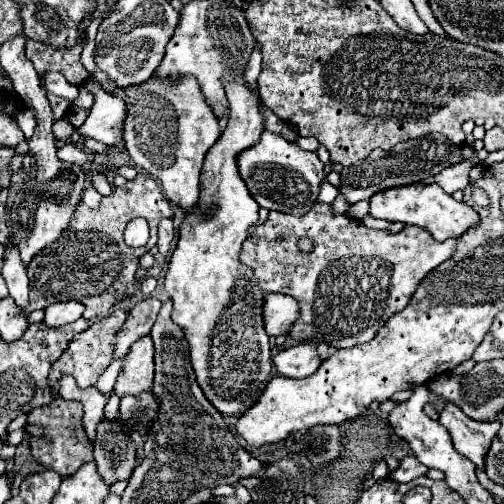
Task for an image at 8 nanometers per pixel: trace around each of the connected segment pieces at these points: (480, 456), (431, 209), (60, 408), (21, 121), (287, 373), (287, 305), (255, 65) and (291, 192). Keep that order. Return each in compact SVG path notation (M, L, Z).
M446 403L438 421L452 435L456 451L468 457L472 463L476 463L478 469L484 469L484 457L490 449L492 439L500 429L500 421L490 421L490 423L474 421L468 415L464 415L460 407L456 407L454 403Z
M436 183L406 185L406 187L394 187L394 189L380 191L370 197L370 215L378 217L378 219L386 219L390 223L400 221L406 225L418 225L418 227L426 229L434 237L434 241L440 241L440 243L446 239L452 239L452 237L456 239L456 237L464 235L468 229L476 227L480 221L478 213L470 205L452 199Z
M58 395L44 405L36 407L28 415L28 423L44 427L44 437L32 437L32 455L36 461L40 461L44 467L60 473L62 477L68 477L80 469L82 463L92 461L92 443L88 443L84 427L82 427L82 405L78 401L64 401Z
M22 109L22 111L18 111L16 121L18 121L18 127L24 131L26 139L30 139L32 133L34 133L34 127L36 127L36 121L34 121L32 111L30 111L30 109Z
M302 343L302 345L294 345L290 349L282 349L276 353L276 357L272 359L278 375L284 377L308 377L312 375L318 367L320 367L320 359L316 353L316 347Z
M266 293L264 305L262 305L262 317L264 317L264 329L268 335L286 335L288 327L296 321L298 315L298 303L290 295L282 293Z
M256 41L256 51L252 51L250 61L248 61L248 67L246 67L246 71L244 71L244 79L246 79L254 89L256 89L256 79L258 79L258 75L260 75L260 55L262 55L260 43Z
M264 131L256 147L250 147L248 151L240 153L238 169L250 189L250 195L254 195L260 207L298 217L306 215L312 209L318 199L320 185L326 179L324 163L318 159L316 153L304 151L296 143L290 143L284 137L268 131Z

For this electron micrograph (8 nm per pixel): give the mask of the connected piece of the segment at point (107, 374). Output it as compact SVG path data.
M118 359L118 361L114 361L104 373L99 377L95 387L104 394L109 394L113 391L113 386L116 383L116 379L118 373L120 373L120 365L122 365L124 361L122 359Z

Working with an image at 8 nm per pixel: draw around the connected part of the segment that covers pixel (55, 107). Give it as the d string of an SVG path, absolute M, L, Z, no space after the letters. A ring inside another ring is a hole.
M48 93L48 101L50 101L50 107L54 111L54 119L60 119L66 115L66 111L70 111L70 103L62 97L56 97L52 93Z

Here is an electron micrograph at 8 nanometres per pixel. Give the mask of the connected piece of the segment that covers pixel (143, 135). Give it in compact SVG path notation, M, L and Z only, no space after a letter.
M152 75L140 85L120 89L126 103L124 141L134 165L162 183L166 199L188 211L196 209L200 195L200 173L208 149L220 137L218 117L206 103L196 77L180 75L174 85L168 85L158 75Z

